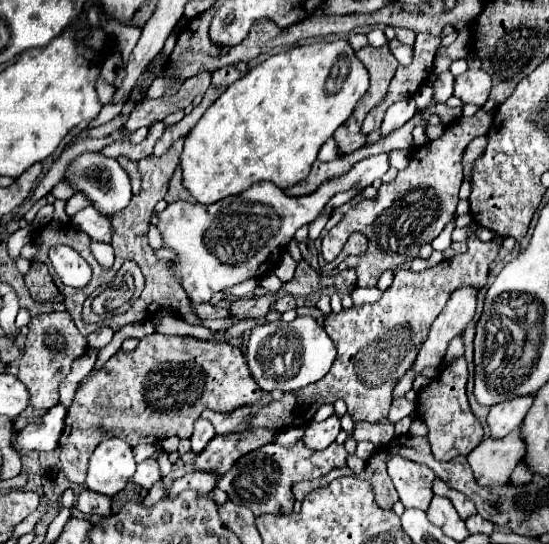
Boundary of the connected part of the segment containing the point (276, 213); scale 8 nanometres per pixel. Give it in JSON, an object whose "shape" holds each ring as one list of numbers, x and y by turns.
{"shape":[[372,155,358,161,346,175,330,179,330,183,322,183,318,191,298,199,286,195,272,183,256,183,242,195,230,195,230,199,222,199,212,205,188,201,170,203,158,213,160,221,156,225,164,247,176,253,170,271,194,303,208,303,214,293,272,271,294,233,302,225,312,223,332,195,350,189,364,189,380,179,386,169,386,155]]}

